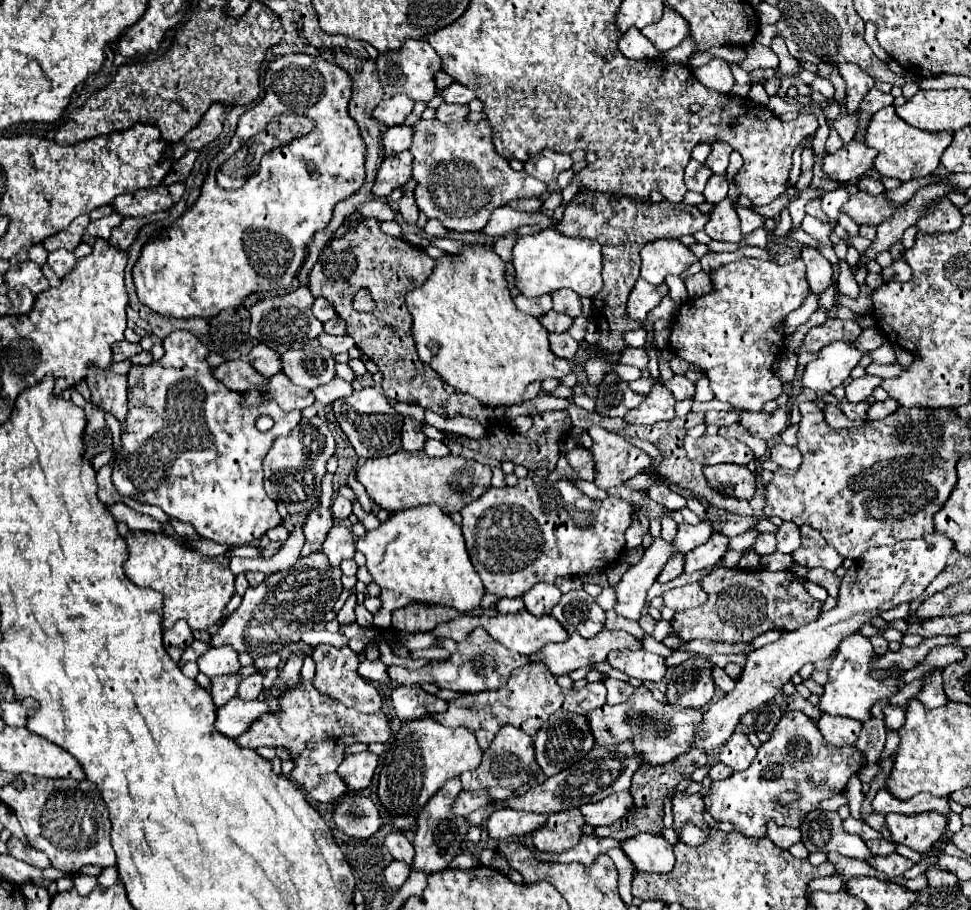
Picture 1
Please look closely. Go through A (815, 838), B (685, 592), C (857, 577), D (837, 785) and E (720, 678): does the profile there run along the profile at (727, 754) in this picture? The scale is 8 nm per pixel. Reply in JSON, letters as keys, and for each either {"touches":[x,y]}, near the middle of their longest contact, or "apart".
{"A":"apart","B":"apart","C":{"touches":[727,740]},"D":{"touches":[749,764]},"E":"apart"}

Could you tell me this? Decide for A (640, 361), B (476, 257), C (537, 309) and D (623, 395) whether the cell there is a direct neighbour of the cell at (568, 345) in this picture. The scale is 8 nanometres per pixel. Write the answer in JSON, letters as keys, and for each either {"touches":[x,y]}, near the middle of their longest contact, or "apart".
{"A":"apart","B":{"touches":[555,353]},"C":"apart","D":"apart"}

